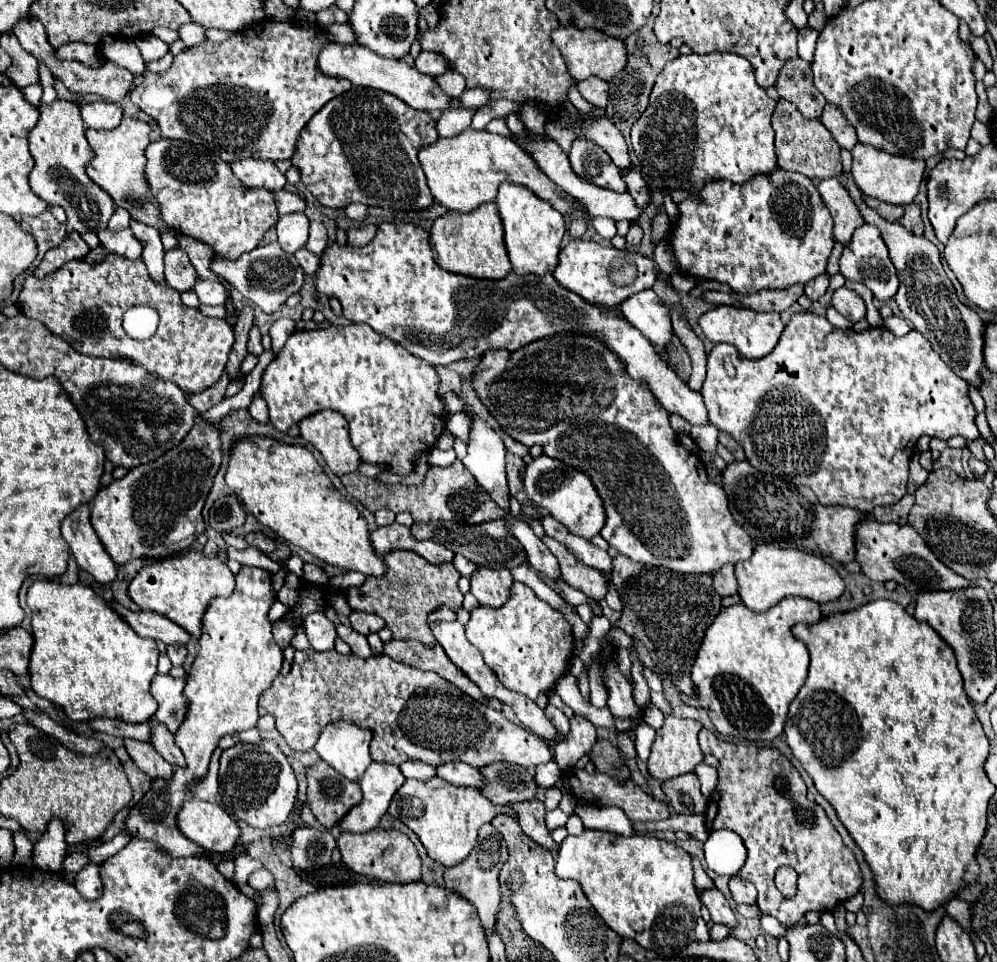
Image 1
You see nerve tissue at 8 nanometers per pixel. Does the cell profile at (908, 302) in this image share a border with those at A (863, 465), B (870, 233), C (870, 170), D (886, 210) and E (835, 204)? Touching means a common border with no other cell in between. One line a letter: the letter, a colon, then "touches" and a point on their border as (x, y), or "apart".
A: touches (939, 356)
B: touches (887, 253)
C: touches (856, 184)
D: touches (877, 213)
E: touches (852, 199)

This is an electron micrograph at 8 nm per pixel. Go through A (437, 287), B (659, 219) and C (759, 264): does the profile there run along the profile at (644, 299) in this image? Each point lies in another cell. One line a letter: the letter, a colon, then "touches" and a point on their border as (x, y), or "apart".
A: touches (635, 327)
B: apart
C: apart

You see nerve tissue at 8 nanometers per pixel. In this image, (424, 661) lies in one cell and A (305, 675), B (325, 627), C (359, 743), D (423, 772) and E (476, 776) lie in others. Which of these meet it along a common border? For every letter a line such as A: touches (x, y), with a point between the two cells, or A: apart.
A: touches (434, 672)
B: apart
C: apart
D: apart
E: apart

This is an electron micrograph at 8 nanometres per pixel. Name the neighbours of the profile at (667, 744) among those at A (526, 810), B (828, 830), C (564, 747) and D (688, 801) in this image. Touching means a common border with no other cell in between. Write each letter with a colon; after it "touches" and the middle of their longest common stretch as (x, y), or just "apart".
A: apart
B: touches (698, 741)
C: apart
D: touches (677, 776)

